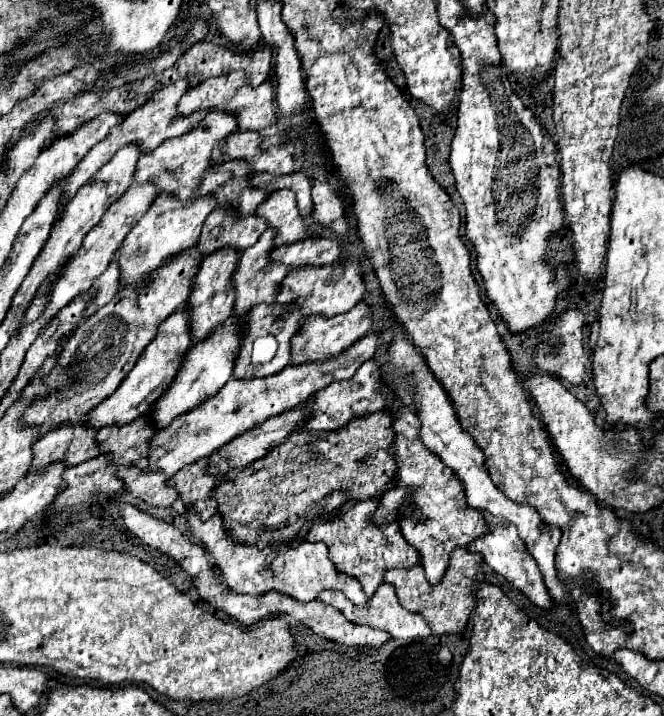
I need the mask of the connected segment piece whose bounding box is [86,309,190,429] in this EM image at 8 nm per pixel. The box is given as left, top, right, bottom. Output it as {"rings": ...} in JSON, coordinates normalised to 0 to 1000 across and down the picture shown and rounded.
{"rings":[[[268,432],[265,437],[259,437],[238,459],[238,471],[232,471],[232,476],[217,487],[217,493],[211,496],[211,501],[205,504],[205,510],[199,513],[199,518],[187,527],[187,532],[181,535],[181,541],[163,554],[157,557],[151,566],[145,566],[145,571],[139,571],[139,577],[133,580],[133,591],[145,599],[157,596],[157,594],[187,594],[193,588],[199,588],[202,582],[214,580],[223,566],[229,560],[235,560],[247,543],[256,538],[256,532],[265,527],[265,518],[271,513],[271,504],[277,499],[277,490],[283,487],[283,473],[286,473],[286,462],[283,462],[283,443],[274,432]]]}

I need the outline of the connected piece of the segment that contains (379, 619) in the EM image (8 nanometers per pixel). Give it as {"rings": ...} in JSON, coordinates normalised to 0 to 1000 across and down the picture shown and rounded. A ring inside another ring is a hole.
{"rings":[[[572,814],[569,823],[566,823],[566,828],[554,837],[554,842],[551,842],[548,848],[533,845],[533,842],[524,839],[524,837],[518,834],[518,828],[512,828],[512,825],[488,825],[488,828],[482,828],[476,837],[485,839],[485,842],[497,842],[497,845],[506,848],[509,853],[515,853],[521,865],[527,865],[527,867],[533,867],[533,870],[545,870],[545,873],[554,870],[554,873],[560,873],[563,878],[575,878],[575,881],[587,884],[587,887],[596,890],[596,892],[627,894],[633,890],[645,890],[645,887],[651,884],[648,876],[645,876],[645,870],[639,867],[639,862],[636,862],[633,856],[617,856],[617,853],[605,851],[605,845],[599,842],[599,834],[596,834],[596,823],[593,823],[590,817],[584,817],[584,814]]]}

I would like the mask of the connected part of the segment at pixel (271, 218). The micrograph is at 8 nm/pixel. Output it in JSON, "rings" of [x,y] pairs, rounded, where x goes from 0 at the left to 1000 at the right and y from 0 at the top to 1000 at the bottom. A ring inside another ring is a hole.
{"rings":[[[434,264],[410,267],[386,292],[389,303],[404,309],[404,320],[413,323],[413,345],[446,339],[467,328],[464,314],[455,309],[443,270]]]}

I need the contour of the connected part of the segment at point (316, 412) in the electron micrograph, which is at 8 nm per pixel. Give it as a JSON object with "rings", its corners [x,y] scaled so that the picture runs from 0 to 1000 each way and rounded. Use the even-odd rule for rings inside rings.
{"rings":[[[548,504],[542,510],[542,515],[533,521],[530,529],[506,532],[506,535],[494,538],[491,543],[476,546],[470,552],[470,557],[464,557],[458,563],[458,571],[464,574],[464,582],[458,585],[458,591],[452,594],[449,602],[506,602],[506,599],[518,596],[527,585],[548,582],[554,577],[566,577],[566,574],[578,571],[581,560],[569,549],[569,535],[572,532],[575,532],[575,527],[572,527],[572,518],[569,518],[569,507]]]}

